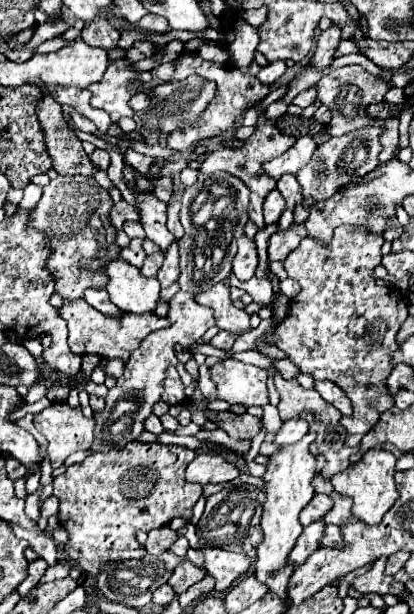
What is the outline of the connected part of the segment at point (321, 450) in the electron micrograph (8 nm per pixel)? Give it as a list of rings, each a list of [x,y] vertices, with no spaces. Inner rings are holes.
[[[280,374],[274,376],[274,384],[276,384],[276,390],[280,392],[280,404],[278,404],[278,410],[280,410],[280,418],[286,422],[286,420],[292,420],[292,418],[306,418],[308,424],[310,424],[310,432],[316,434],[316,442],[314,442],[314,456],[324,456],[326,458],[326,468],[320,470],[322,478],[324,480],[330,480],[332,474],[344,470],[350,462],[350,454],[358,452],[358,448],[348,448],[348,454],[340,454],[340,450],[344,448],[344,442],[346,442],[346,430],[342,430],[340,426],[340,418],[342,414],[338,414],[338,410],[334,410],[334,406],[330,406],[328,402],[322,400],[322,396],[316,392],[316,390],[306,390],[302,388],[296,380],[284,380]]]

